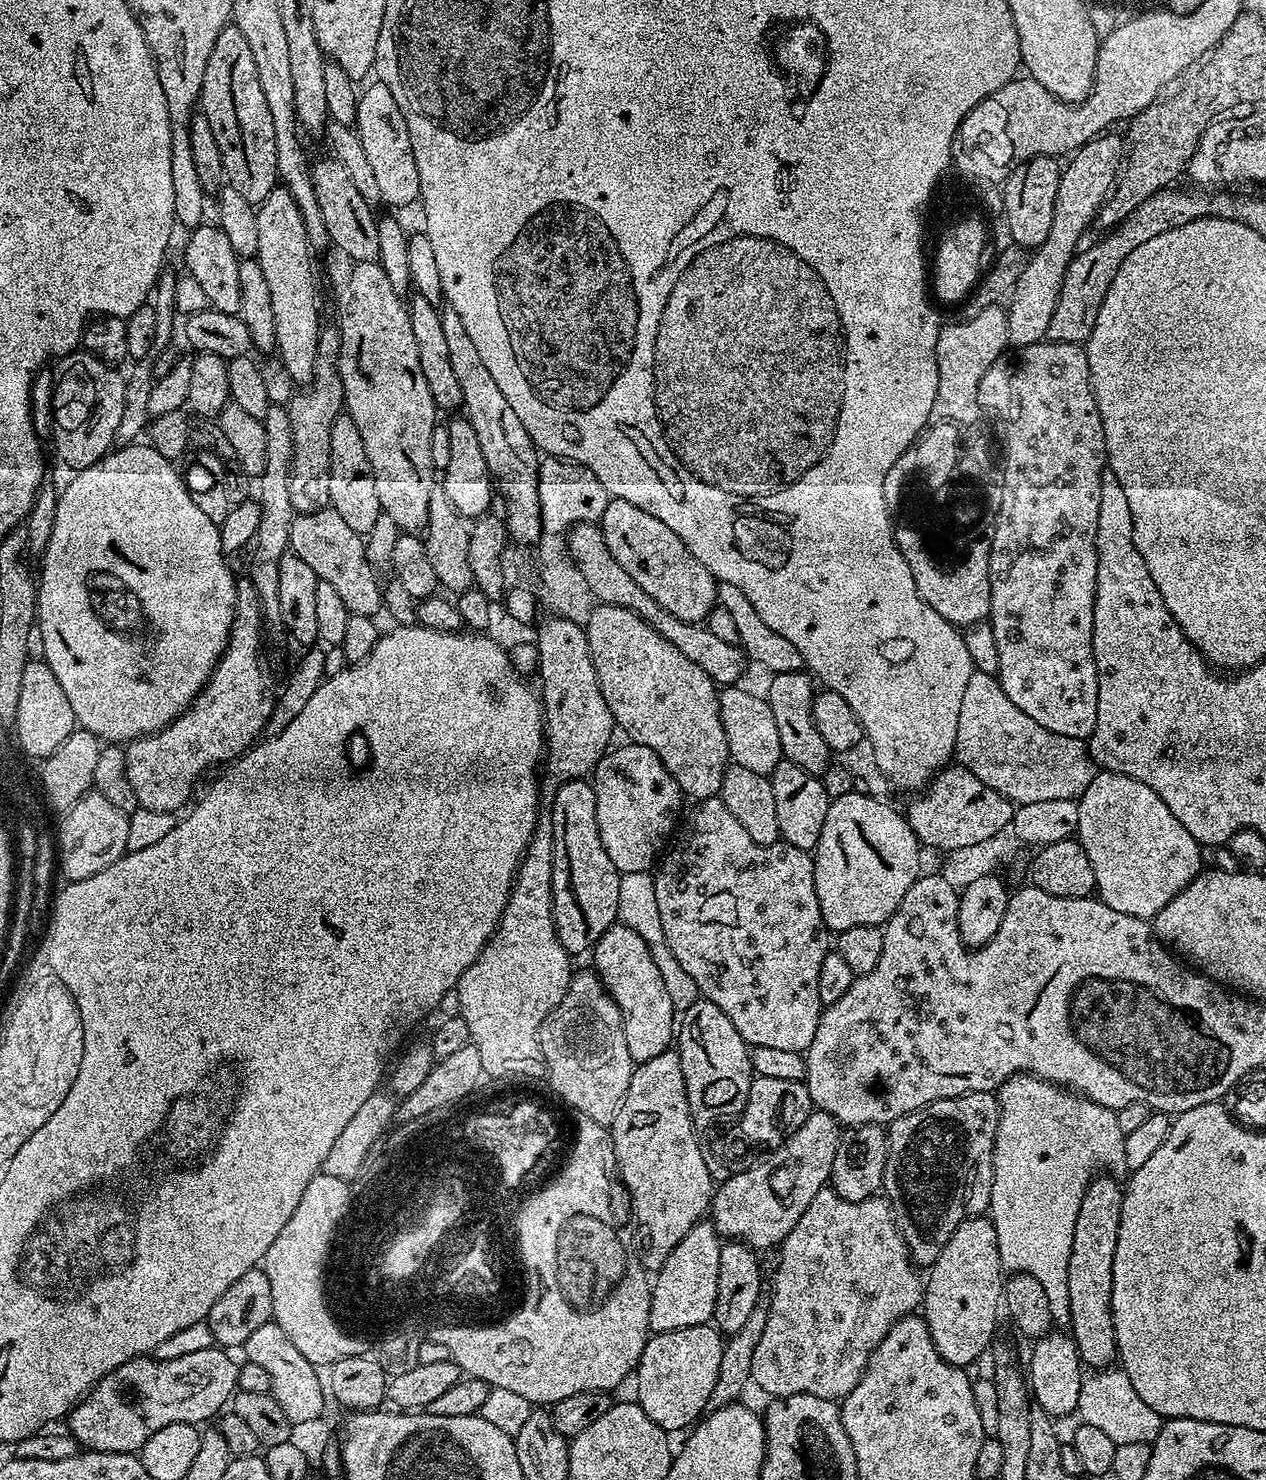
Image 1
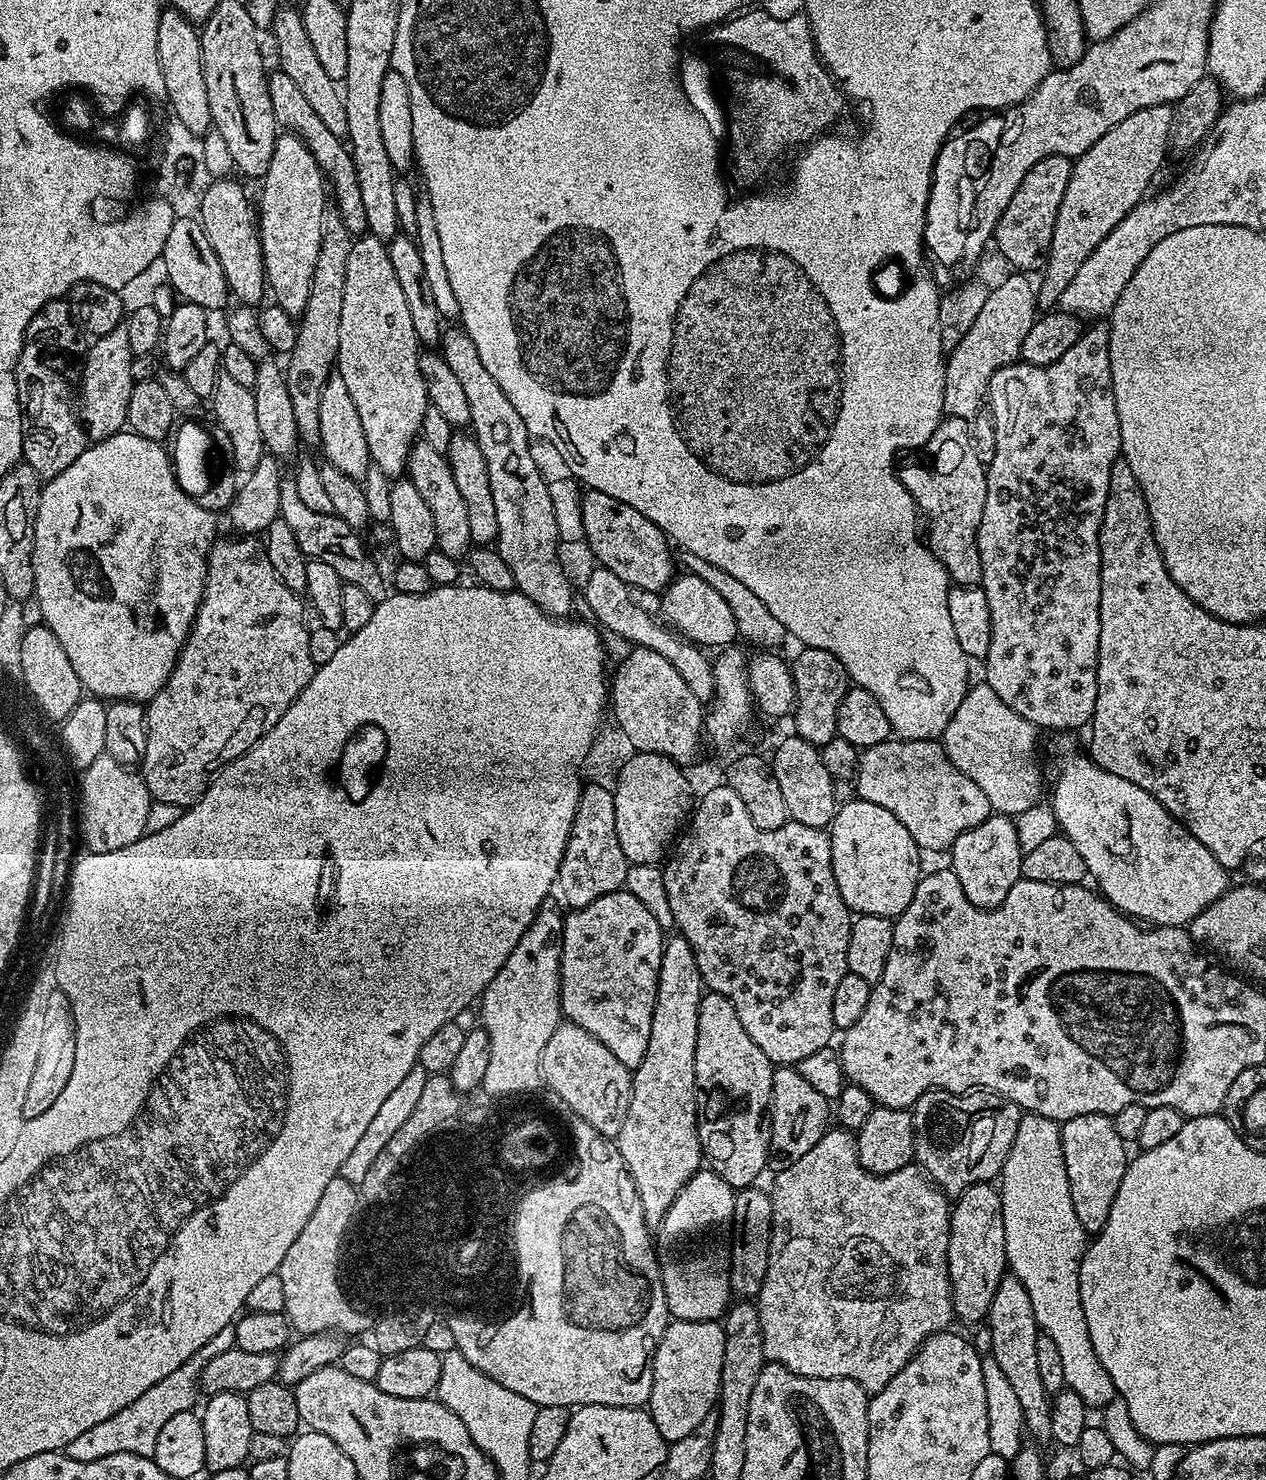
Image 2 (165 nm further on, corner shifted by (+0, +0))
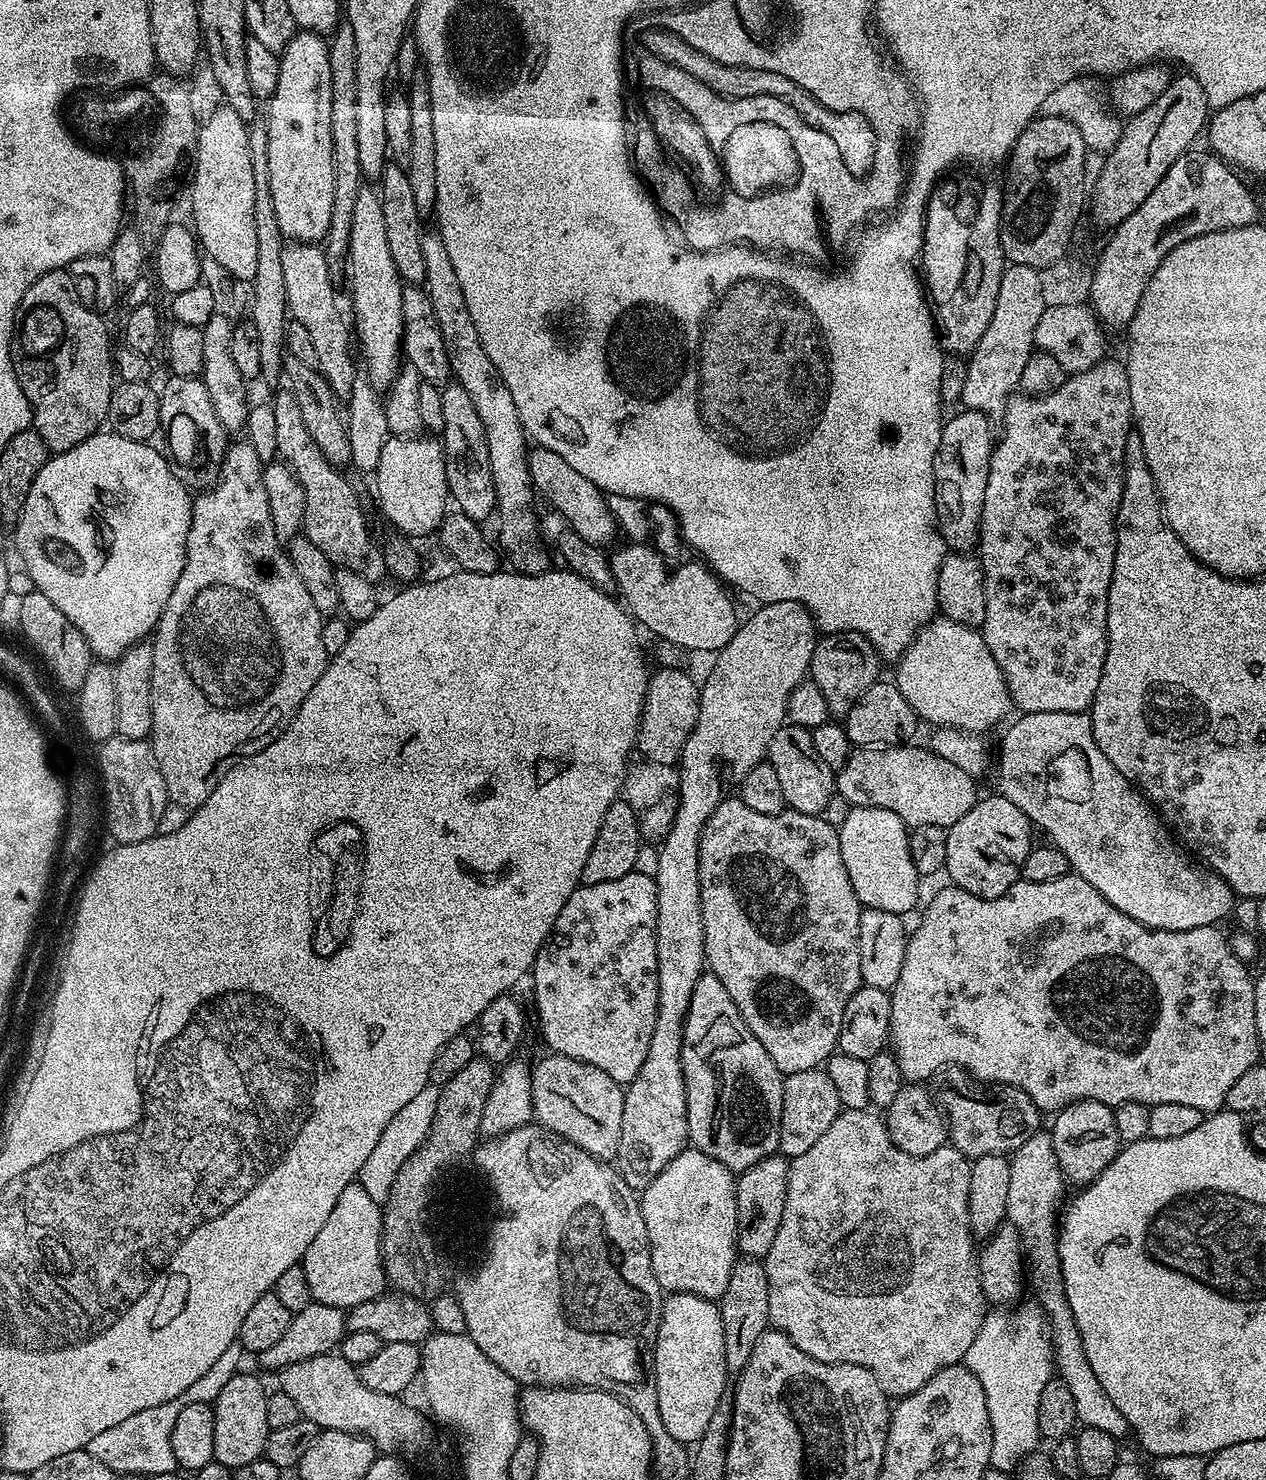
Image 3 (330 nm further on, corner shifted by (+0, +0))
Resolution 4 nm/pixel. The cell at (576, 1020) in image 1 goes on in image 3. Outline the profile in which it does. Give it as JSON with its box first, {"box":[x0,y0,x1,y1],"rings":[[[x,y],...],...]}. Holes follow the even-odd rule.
{"box":[532,1055,625,1161],"rings":[[[547,1055],[532,1068],[532,1110],[539,1127],[561,1140],[569,1140],[577,1148],[591,1156],[597,1156],[599,1160],[611,1161],[618,1150],[618,1138],[622,1138],[625,1089],[614,1082],[614,1078],[606,1074],[606,1070],[598,1070],[598,1066],[592,1066],[573,1056]]]}

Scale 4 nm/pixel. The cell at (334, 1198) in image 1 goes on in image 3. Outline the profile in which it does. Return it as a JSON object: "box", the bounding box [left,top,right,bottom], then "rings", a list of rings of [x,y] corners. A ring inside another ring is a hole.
{"box":[302,1182,385,1310],"rings":[[[353,1182],[346,1186],[346,1190],[342,1190],[338,1202],[334,1202],[334,1210],[330,1210],[330,1218],[326,1218],[326,1223],[322,1230],[318,1230],[314,1242],[310,1242],[302,1261],[310,1285],[310,1294],[315,1303],[347,1310],[385,1295],[384,1262],[380,1258],[380,1230],[383,1226],[381,1201],[370,1198],[370,1194],[366,1194],[359,1182]]]}

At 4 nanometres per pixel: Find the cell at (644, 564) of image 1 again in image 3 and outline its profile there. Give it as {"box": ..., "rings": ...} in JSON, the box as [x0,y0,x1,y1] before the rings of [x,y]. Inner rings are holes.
{"box":[528,447,618,546],"rings":[[[533,447],[528,453],[528,469],[532,479],[532,487],[540,492],[560,511],[560,516],[565,520],[567,527],[586,538],[586,542],[597,546],[605,546],[618,536],[618,525],[614,514],[610,514],[608,496],[594,482],[582,478],[566,458],[554,454],[549,448]]]}

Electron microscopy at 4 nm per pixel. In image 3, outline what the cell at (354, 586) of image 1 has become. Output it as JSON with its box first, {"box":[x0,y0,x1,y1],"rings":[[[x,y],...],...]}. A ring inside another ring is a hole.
{"box":[271,390,386,585],"rings":[[[283,390],[278,393],[271,406],[275,415],[276,455],[292,467],[306,494],[303,535],[308,536],[310,542],[314,542],[314,546],[318,546],[318,550],[322,550],[322,554],[326,554],[326,558],[330,558],[337,568],[354,570],[354,574],[366,578],[366,582],[379,585],[380,579],[386,576],[384,554],[381,545],[375,544],[368,533],[368,520],[351,482],[343,476],[344,472],[339,467],[327,460],[317,442],[314,442],[313,435],[306,430],[301,409],[292,392]]]}

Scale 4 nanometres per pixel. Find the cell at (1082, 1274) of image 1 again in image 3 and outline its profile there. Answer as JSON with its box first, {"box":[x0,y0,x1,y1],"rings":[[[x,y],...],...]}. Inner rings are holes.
{"box":[1050,1100,1122,1185],"rings":[[[1079,1100],[1060,1109],[1053,1120],[1056,1121],[1050,1127],[1050,1135],[1054,1142],[1054,1158],[1058,1158],[1060,1173],[1069,1185],[1092,1183],[1120,1153],[1122,1142],[1118,1138],[1118,1126],[1114,1126],[1114,1108],[1111,1104]]]}

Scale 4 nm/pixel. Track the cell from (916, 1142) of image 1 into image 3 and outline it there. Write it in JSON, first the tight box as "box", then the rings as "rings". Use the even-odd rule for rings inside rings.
{"box":[934,1064,1042,1158],"rings":[[[950,1064],[941,1068],[934,1077],[934,1099],[940,1105],[948,1126],[951,1147],[963,1156],[975,1158],[986,1154],[999,1156],[1017,1152],[1035,1132],[1041,1131],[1042,1113],[1036,1103],[1022,1090],[1009,1084],[993,1084],[980,1088],[968,1088],[974,1084],[973,1077],[963,1068]]]}

